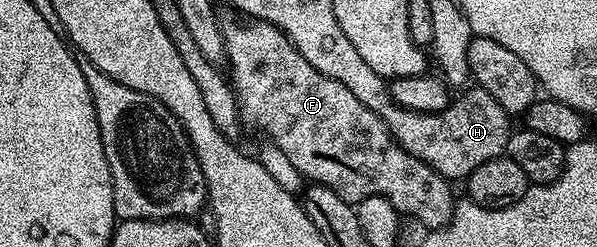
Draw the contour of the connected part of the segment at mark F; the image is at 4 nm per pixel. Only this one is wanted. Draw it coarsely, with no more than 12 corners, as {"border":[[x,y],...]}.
{"border":[[273,24],[222,29],[246,125],[428,231],[452,183]]}

